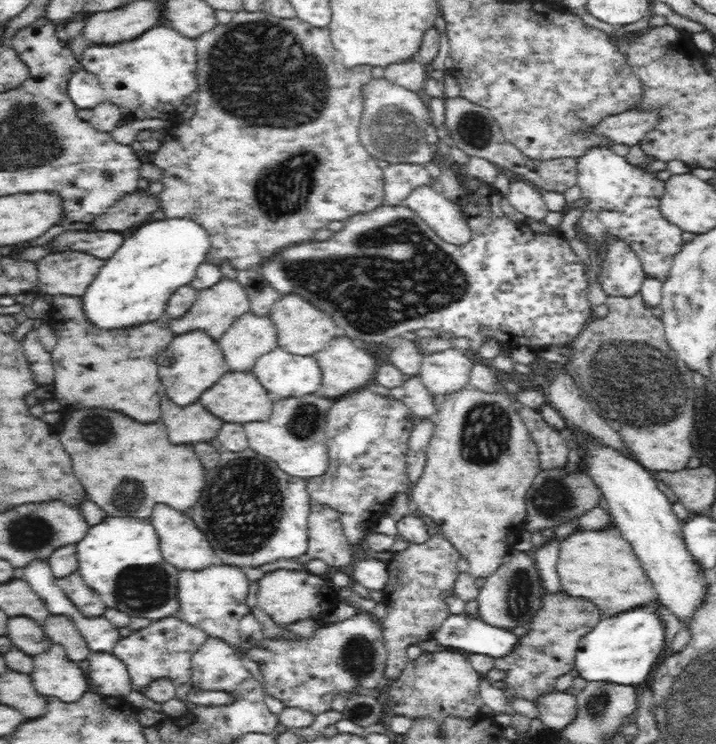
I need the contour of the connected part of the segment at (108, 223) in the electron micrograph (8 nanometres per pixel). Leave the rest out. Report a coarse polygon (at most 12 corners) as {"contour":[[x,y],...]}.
{"contour":[[132,196],[98,214],[81,232],[129,233],[158,210],[153,198]]}

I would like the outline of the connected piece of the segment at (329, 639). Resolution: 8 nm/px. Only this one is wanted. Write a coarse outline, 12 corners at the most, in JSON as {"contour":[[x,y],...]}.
{"contour":[[365,612],[246,653],[266,696],[314,718],[387,676]]}

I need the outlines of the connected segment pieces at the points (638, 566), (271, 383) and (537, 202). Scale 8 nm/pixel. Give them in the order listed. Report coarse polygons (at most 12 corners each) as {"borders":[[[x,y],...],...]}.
{"borders":[[[616,526],[559,543],[565,595],[604,619],[658,596]],[[278,346],[252,372],[274,402],[321,388],[313,356]],[[510,182],[507,199],[516,211],[537,221],[549,210],[537,188]]]}

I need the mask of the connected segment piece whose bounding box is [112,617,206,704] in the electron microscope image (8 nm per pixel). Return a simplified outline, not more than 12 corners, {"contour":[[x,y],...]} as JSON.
{"contour":[[177,618],[122,637],[113,656],[133,689],[171,678],[178,698],[192,692],[192,656],[206,634]]}

